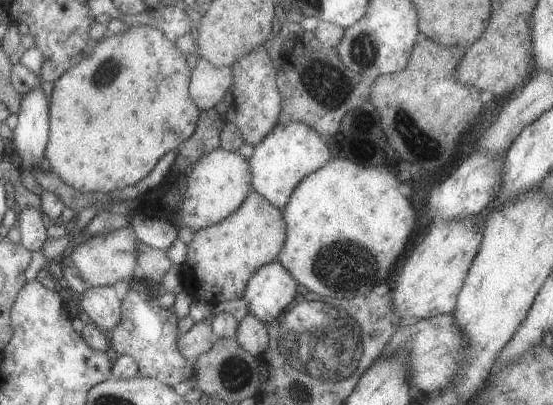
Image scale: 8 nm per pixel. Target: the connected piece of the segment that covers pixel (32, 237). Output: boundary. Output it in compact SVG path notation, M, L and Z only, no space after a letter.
M39 205L17 209L17 227L19 228L20 243L31 253L39 255L45 240L48 238L48 229L43 224L43 211Z

